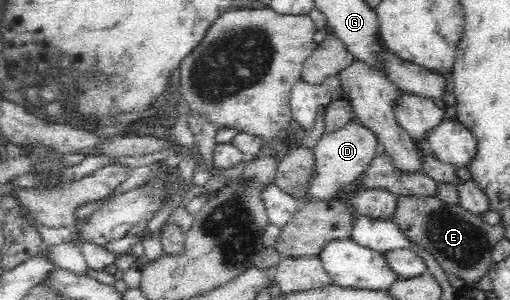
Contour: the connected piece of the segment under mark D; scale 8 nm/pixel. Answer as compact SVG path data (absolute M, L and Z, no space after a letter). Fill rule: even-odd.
M353 107L352 113L352 118L343 129L329 134L324 133L312 149L317 170L315 170L315 178L310 181L312 183L308 190L308 200L305 201L326 200L335 195L341 186L358 180L368 170L373 157L376 156L377 144L380 144L377 135L365 129L365 126L357 121Z

